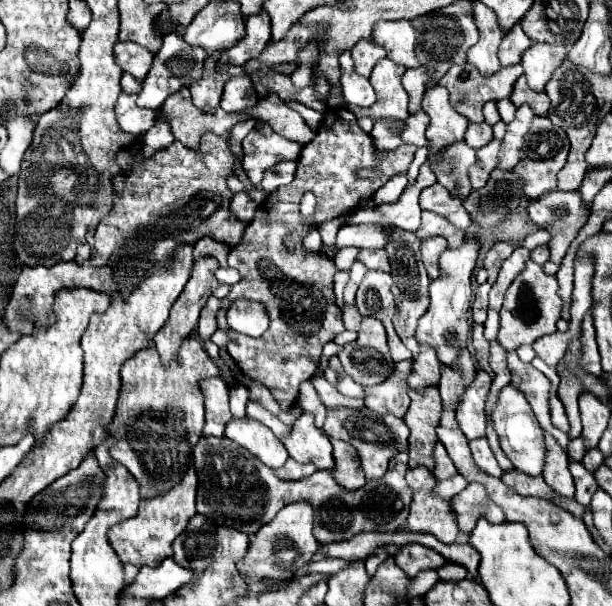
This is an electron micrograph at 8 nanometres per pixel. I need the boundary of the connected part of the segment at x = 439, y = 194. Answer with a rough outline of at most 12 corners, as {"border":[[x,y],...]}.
{"border":[[440,183],[422,189],[422,211],[466,231],[472,223],[462,199]]}

